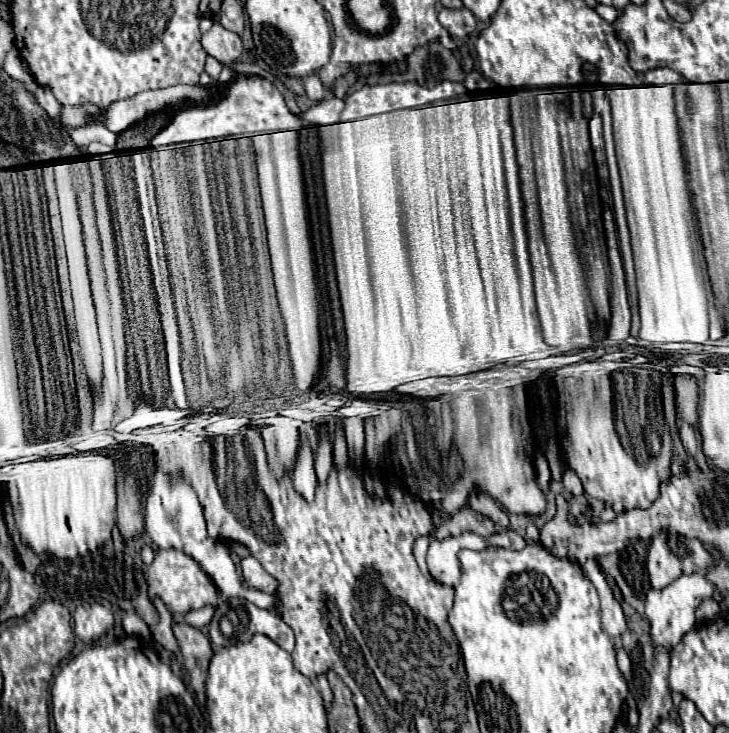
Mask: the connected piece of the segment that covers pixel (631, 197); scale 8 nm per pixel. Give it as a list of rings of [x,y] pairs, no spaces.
[[[672,84],[664,86],[632,86],[632,88],[606,88],[612,108],[614,142],[620,166],[628,228],[634,250],[634,266],[640,298],[640,338],[648,342],[698,342],[708,340],[708,302],[702,278],[702,268],[694,250],[694,218],[690,196],[686,188],[684,162],[680,152],[678,122],[674,112]]]

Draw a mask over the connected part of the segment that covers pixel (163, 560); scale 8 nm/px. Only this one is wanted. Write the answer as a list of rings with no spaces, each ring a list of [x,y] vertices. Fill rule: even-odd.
[[[156,550],[146,582],[148,582],[150,602],[154,602],[154,598],[160,598],[174,618],[180,618],[190,610],[200,610],[202,606],[218,604],[218,592],[212,580],[200,570],[200,566],[190,556],[178,550]]]

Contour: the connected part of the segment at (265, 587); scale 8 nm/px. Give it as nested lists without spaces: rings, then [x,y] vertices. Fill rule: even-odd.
[[[246,556],[246,558],[242,558],[240,566],[242,566],[242,576],[250,588],[256,588],[266,594],[276,594],[278,582],[260,566],[260,562],[256,558]]]

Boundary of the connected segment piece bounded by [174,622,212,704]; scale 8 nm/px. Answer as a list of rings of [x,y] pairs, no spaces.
[[[182,622],[174,624],[174,636],[180,644],[182,656],[184,656],[184,666],[190,672],[190,684],[196,692],[196,698],[200,704],[206,704],[206,692],[204,692],[204,682],[208,676],[208,664],[212,658],[212,648],[208,636],[204,636],[200,630],[186,626]]]

